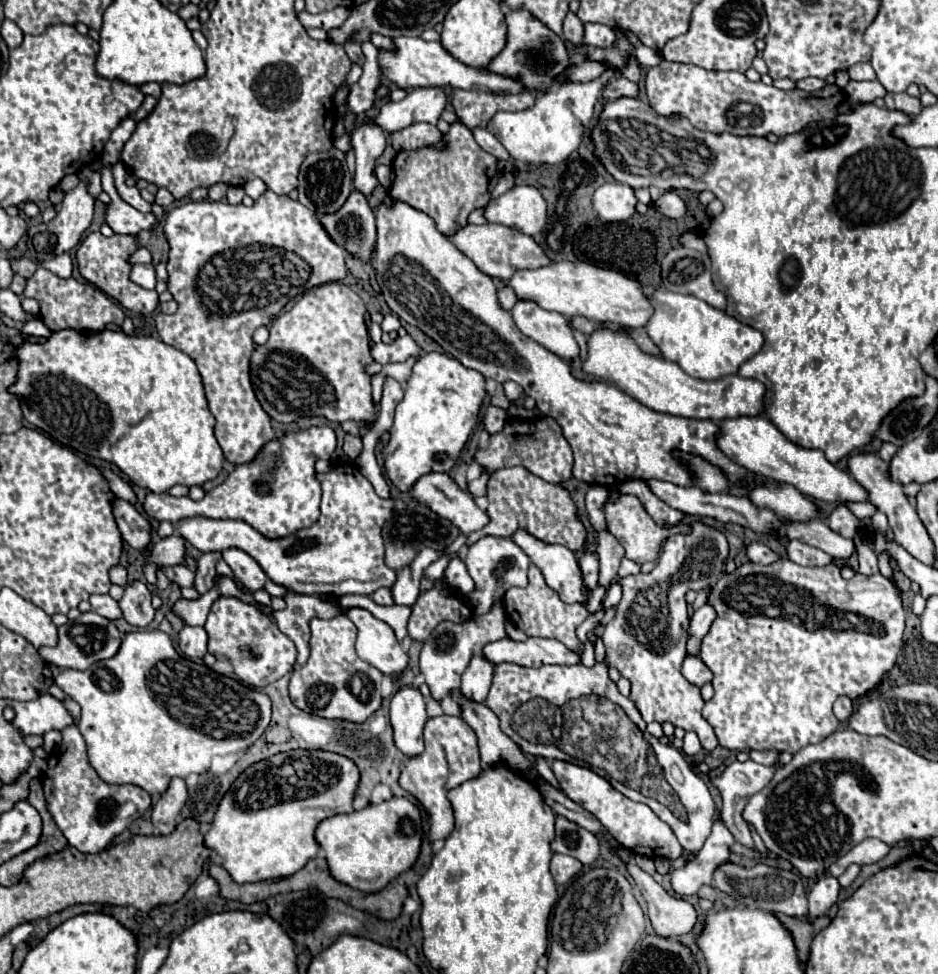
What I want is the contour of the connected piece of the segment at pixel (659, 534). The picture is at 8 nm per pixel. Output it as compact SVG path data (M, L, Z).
M620 495L620 499L616 503L606 503L604 505L604 513L606 513L606 523L608 523L608 531L624 545L626 549L626 557L638 565L646 563L646 561L656 561L662 543L674 535L676 531L681 534L688 534L690 528L686 524L678 524L676 527L660 527L652 521L652 517L642 509L642 503L636 497L630 495Z

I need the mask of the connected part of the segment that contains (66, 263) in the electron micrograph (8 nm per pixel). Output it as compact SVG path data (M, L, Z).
M62 253L50 261L44 261L42 267L50 269L52 273L56 273L58 277L64 277L64 279L72 277L72 257L68 253Z

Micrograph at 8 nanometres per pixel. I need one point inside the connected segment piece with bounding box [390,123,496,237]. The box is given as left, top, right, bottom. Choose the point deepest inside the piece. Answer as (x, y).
(448, 185)

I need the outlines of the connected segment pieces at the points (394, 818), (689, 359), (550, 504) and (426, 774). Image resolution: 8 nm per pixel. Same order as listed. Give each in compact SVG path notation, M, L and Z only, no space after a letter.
M392 797L380 805L368 805L362 811L324 819L316 829L316 841L326 851L330 873L338 881L366 893L376 893L416 863L422 845L420 823L420 809L412 801Z
M656 289L650 301L654 305L654 315L646 323L650 339L668 361L678 363L690 377L716 381L726 375L738 375L740 365L752 359L764 345L760 331L736 321L726 311L720 311L694 295Z
M504 467L490 475L488 479L488 507L486 515L490 517L490 523L480 529L478 533L472 533L468 537L468 545L478 541L484 535L496 535L496 537L512 537L518 529L528 531L536 539L552 545L564 545L570 551L580 551L586 545L586 527L578 517L578 509L562 485L548 483L536 475L532 475L526 467Z
M430 717L424 725L424 747L424 753L406 759L400 773L400 785L408 793L412 793L430 813L430 839L436 841L446 839L454 829L454 811L446 793L452 787L478 777L478 773L482 771L482 761L478 755L476 733L472 731L472 727L468 727L468 723L462 721L462 717Z

